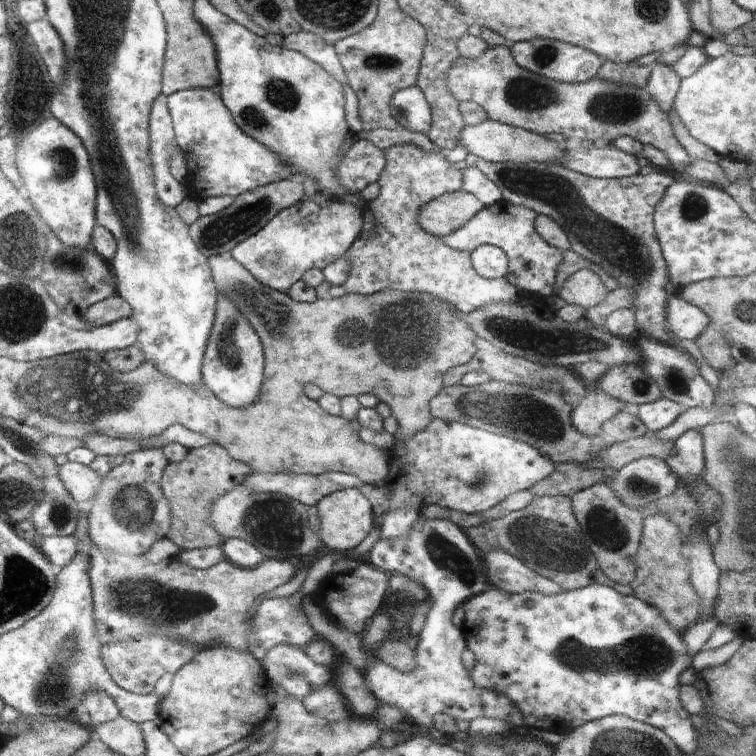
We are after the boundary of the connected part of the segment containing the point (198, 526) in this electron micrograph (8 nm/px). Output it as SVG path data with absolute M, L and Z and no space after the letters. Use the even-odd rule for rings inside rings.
M214 442L204 447L188 449L184 460L168 464L162 478L162 492L168 498L172 510L172 522L168 531L170 542L187 551L221 546L225 539L214 530L210 509L220 496L242 485L248 472L250 468L244 466L244 462L236 462L223 446Z

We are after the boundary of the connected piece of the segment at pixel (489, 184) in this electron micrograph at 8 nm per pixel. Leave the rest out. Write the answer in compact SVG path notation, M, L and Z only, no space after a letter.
M462 166L461 190L476 196L484 207L491 207L495 202L502 200L501 190L476 167Z

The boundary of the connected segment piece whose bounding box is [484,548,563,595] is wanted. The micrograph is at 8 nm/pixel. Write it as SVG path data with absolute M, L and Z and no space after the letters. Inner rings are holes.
M488 548L484 552L484 562L486 562L486 570L488 570L488 580L496 588L510 594L536 592L556 595L563 591L558 584L534 574L528 566L524 566L524 562L520 562L516 556L508 554L500 548Z

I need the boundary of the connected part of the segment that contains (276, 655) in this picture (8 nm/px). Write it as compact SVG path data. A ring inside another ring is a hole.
M287 644L270 648L261 665L272 684L279 684L300 701L314 689L333 683L328 667L316 664L303 650Z

